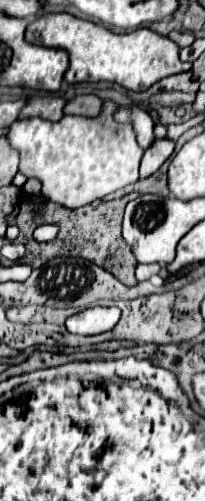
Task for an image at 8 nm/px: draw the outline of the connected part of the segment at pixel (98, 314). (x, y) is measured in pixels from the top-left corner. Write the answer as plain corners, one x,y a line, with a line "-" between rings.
91,307
77,315
71,315
65,321
65,327
75,335
99,335
111,331
117,325
119,317
121,311
117,307

